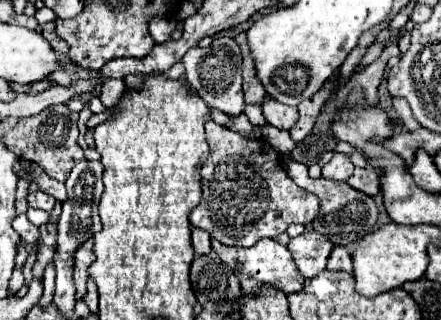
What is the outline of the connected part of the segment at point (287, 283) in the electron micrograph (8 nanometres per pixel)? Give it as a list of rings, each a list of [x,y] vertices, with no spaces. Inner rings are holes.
[[[212,238],[212,250],[238,276],[238,280],[242,284],[242,292],[256,292],[262,284],[270,284],[270,286],[276,286],[278,290],[288,294],[288,292],[298,292],[304,286],[304,276],[298,274],[298,268],[296,268],[296,264],[292,260],[292,254],[288,252],[286,246],[280,246],[272,238],[262,238],[260,242],[256,242],[250,248],[224,246],[222,242]]]

